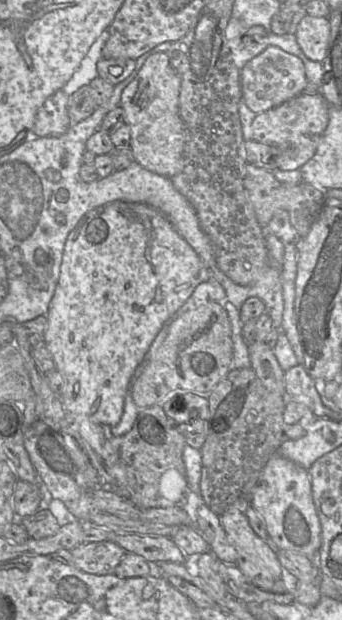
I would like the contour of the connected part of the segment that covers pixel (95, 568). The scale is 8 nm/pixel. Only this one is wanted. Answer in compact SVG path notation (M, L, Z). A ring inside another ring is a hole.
M114 541L85 542L71 550L75 566L89 574L108 575L126 554L124 548Z

